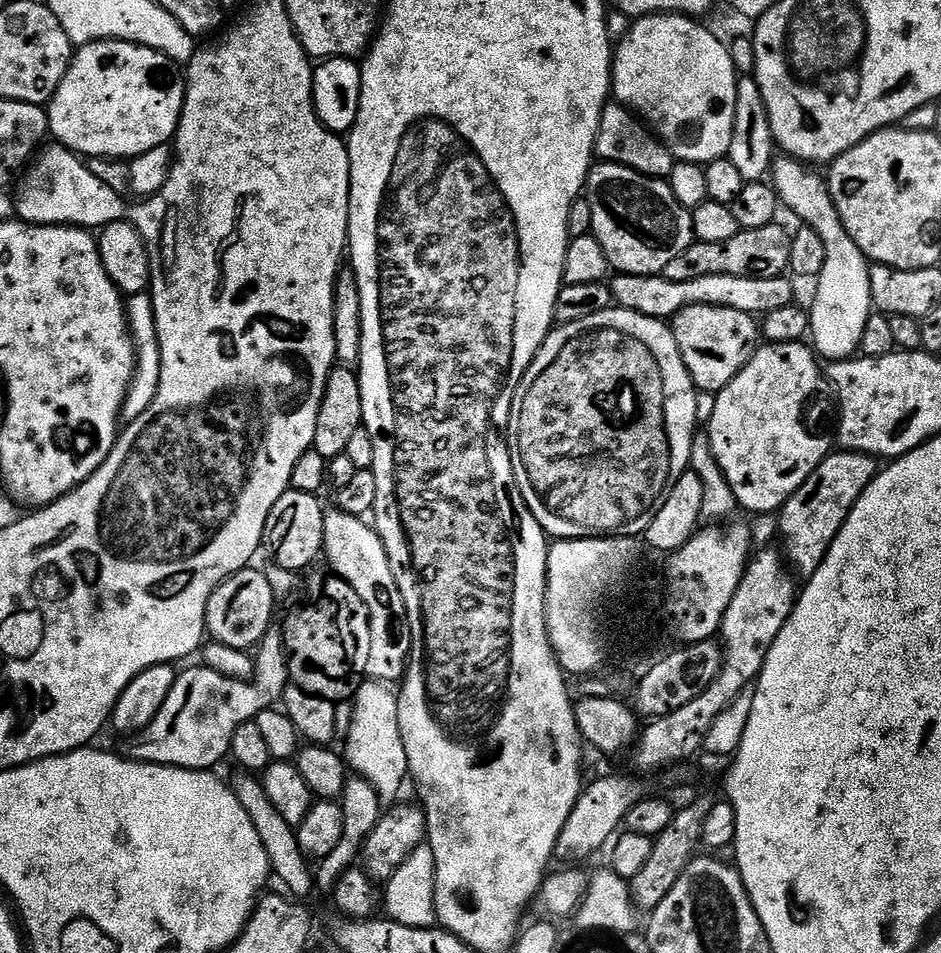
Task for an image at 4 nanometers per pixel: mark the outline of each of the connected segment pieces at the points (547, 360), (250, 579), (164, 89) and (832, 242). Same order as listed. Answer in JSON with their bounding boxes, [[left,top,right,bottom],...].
[[508,306,698,540],[204,566,278,649],[47,38,185,158],[770,154,874,362]]

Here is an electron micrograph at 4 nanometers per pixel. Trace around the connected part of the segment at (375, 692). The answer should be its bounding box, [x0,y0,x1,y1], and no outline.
[344,680,408,807]

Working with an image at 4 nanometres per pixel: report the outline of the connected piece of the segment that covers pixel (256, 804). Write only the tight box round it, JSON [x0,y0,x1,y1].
[232,772,314,897]

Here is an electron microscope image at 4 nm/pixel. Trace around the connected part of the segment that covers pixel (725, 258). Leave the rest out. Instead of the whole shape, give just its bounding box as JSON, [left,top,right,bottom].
[662,222,793,282]

